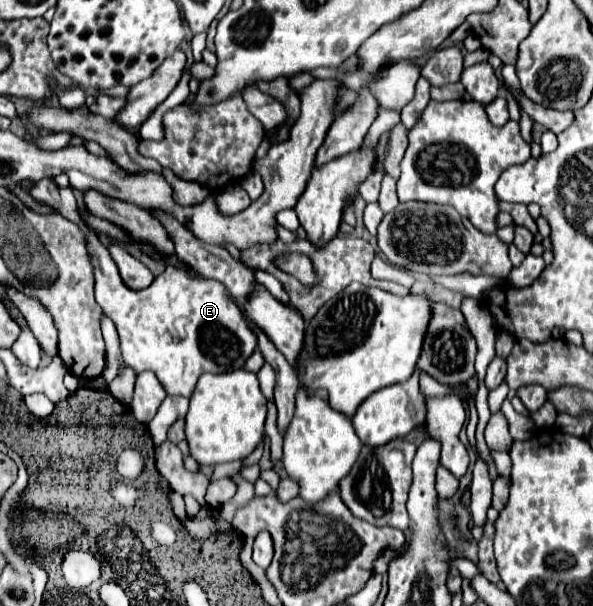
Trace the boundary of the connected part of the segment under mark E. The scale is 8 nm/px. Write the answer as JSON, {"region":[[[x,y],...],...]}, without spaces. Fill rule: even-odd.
{"region":[[[43,177],[31,183],[29,195],[43,203],[51,203],[51,207],[55,207],[87,235],[91,259],[95,259],[95,299],[103,313],[115,323],[121,339],[123,361],[135,373],[149,369],[157,375],[167,395],[181,395],[189,399],[195,391],[197,379],[203,373],[229,373],[245,365],[257,347],[255,335],[251,335],[251,327],[247,327],[245,317],[229,299],[229,293],[221,283],[211,283],[203,277],[193,279],[183,269],[169,265],[149,289],[131,291],[117,273],[117,265],[107,247],[103,247],[99,237],[79,219],[73,189],[61,189],[53,177]],[[179,319],[185,319],[183,339],[175,327]]]}

